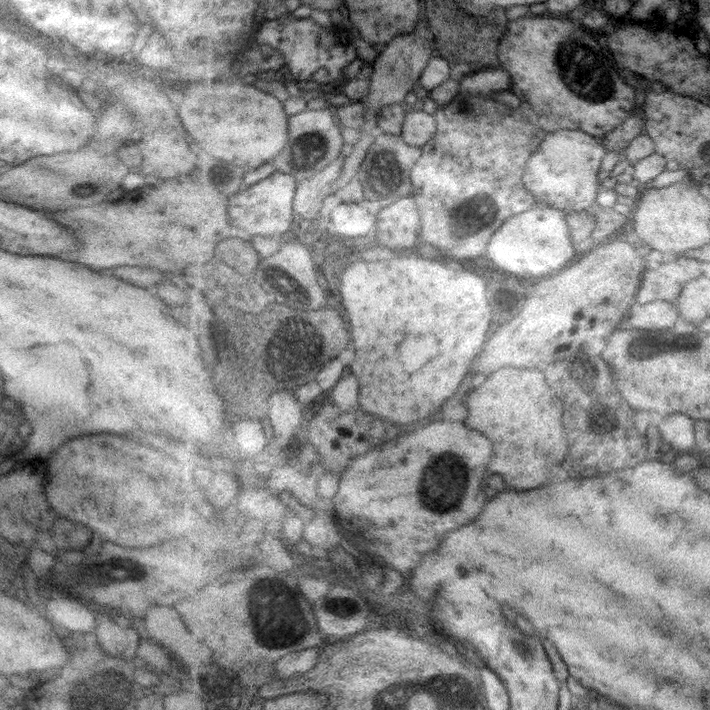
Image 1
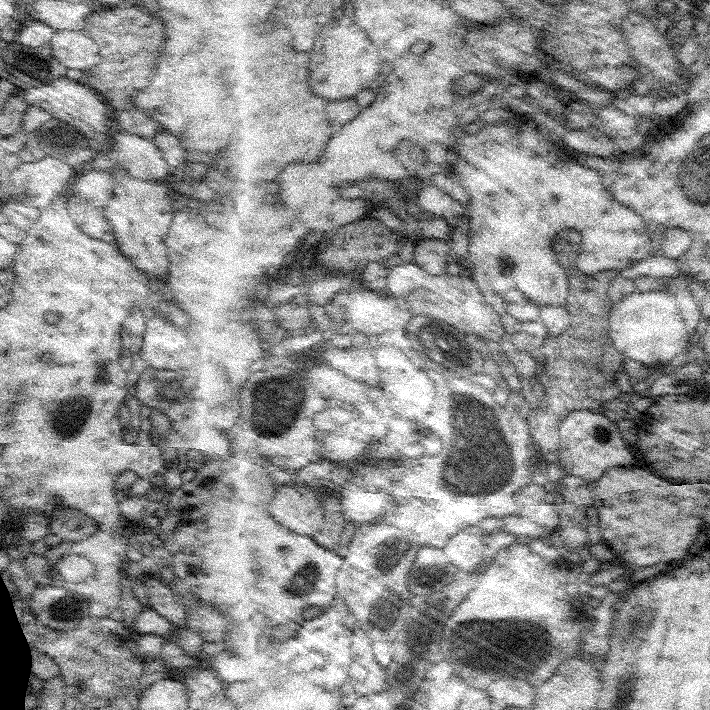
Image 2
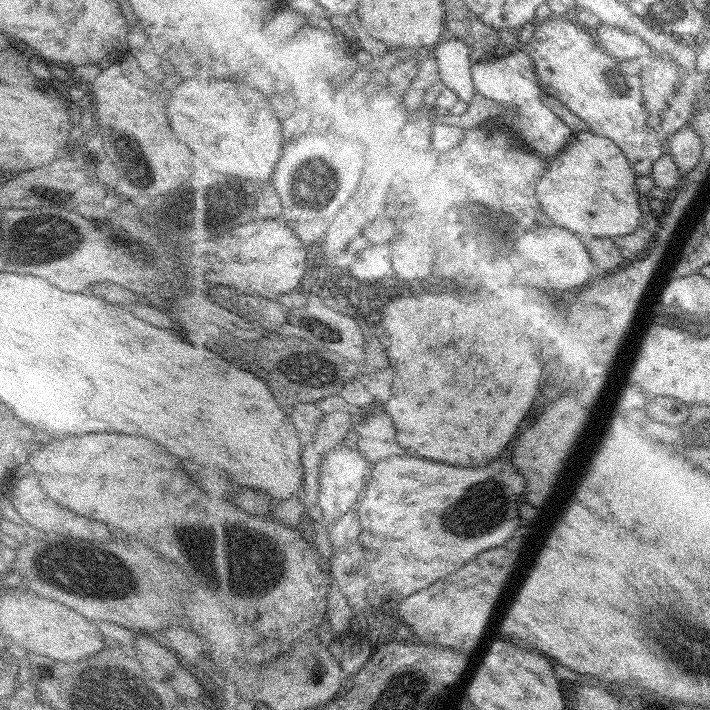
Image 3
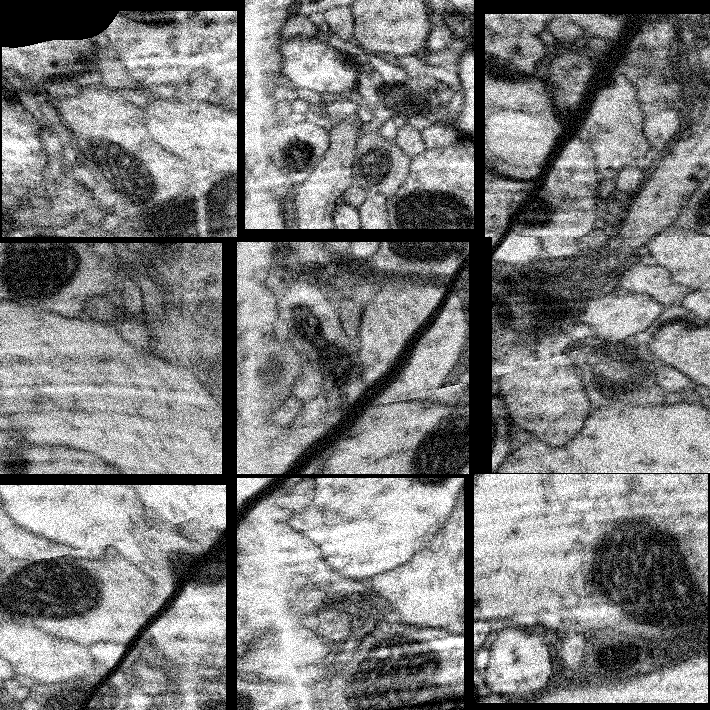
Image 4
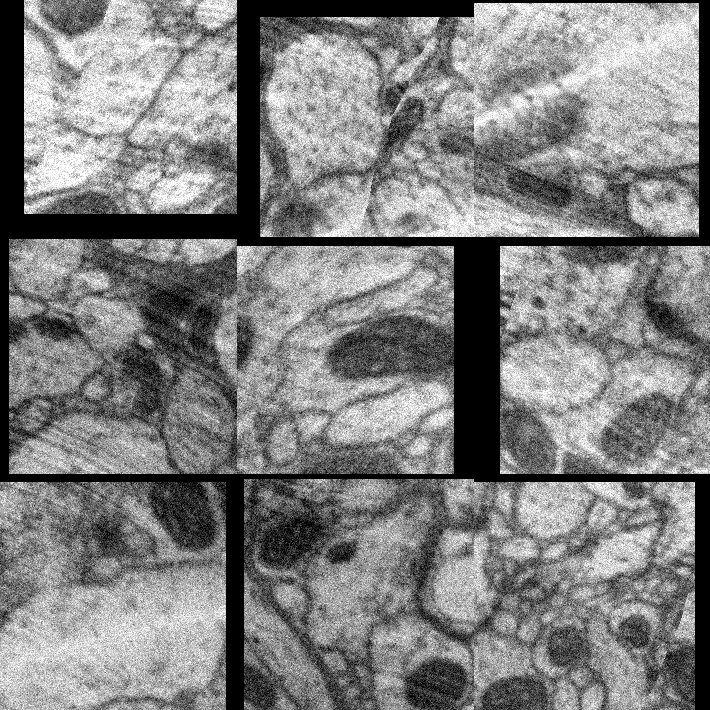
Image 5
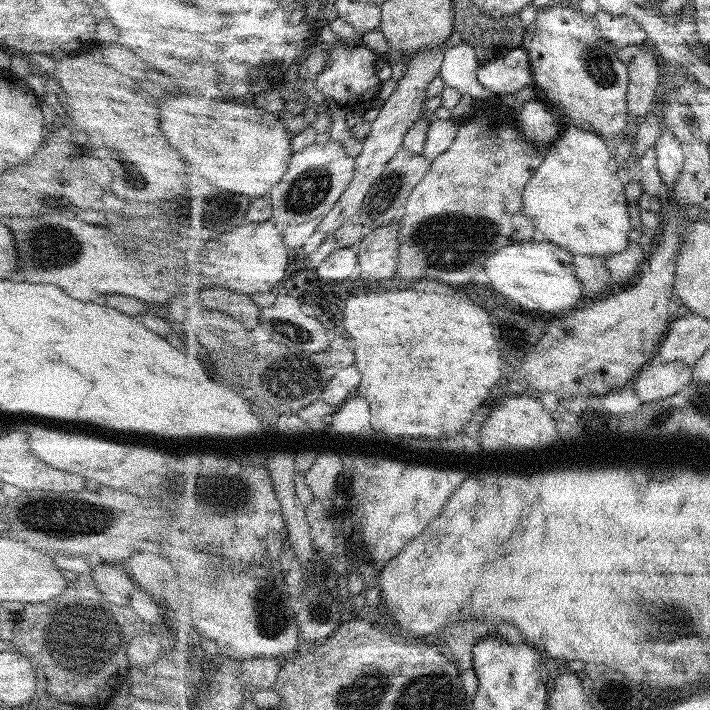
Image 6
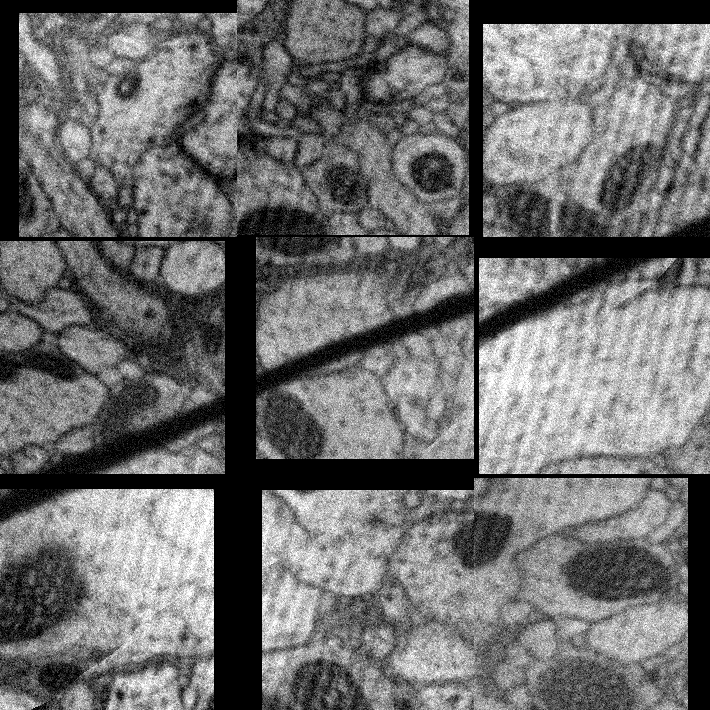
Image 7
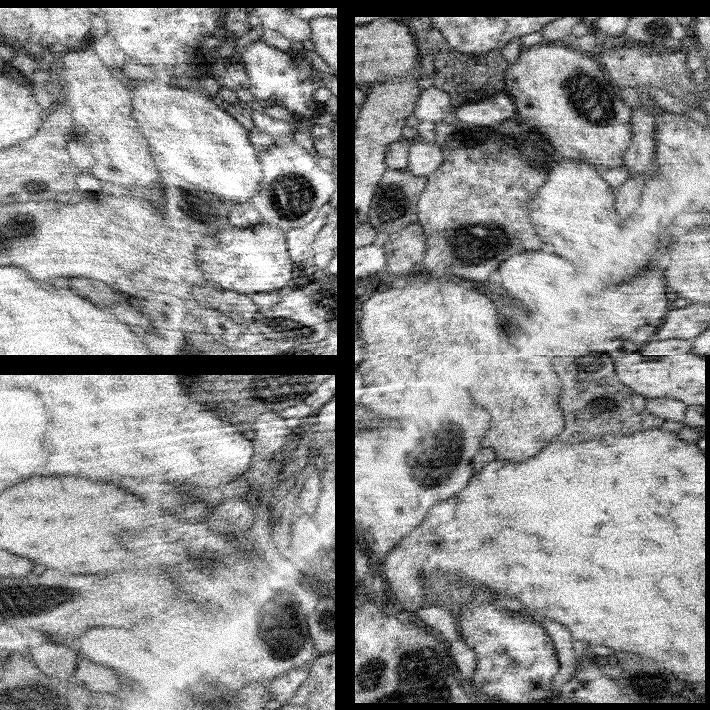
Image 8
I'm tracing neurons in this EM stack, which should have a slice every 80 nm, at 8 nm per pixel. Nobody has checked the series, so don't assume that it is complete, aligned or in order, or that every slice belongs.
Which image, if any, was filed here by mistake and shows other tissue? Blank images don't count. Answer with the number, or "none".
2

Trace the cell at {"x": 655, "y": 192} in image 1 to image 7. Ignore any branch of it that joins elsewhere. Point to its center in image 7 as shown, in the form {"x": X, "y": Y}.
{"x": 26, "y": 262}

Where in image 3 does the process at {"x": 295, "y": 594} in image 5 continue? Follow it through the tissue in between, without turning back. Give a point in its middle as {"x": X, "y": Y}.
{"x": 686, "y": 148}

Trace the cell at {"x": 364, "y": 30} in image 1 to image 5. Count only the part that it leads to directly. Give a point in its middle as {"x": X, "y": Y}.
{"x": 548, "y": 502}

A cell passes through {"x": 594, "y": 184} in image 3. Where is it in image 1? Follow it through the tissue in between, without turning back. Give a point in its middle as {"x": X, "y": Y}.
{"x": 563, "y": 176}

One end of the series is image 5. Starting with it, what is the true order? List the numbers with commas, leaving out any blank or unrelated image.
5, 4, 7, 3, 6, 8, 1

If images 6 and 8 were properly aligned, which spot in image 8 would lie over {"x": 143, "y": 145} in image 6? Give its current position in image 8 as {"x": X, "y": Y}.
{"x": 118, "y": 133}

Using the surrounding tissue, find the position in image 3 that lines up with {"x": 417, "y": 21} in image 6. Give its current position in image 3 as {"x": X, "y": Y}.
{"x": 399, "y": 13}

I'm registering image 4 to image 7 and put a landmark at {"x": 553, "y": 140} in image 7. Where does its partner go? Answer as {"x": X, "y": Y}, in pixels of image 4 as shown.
{"x": 190, "y": 137}

